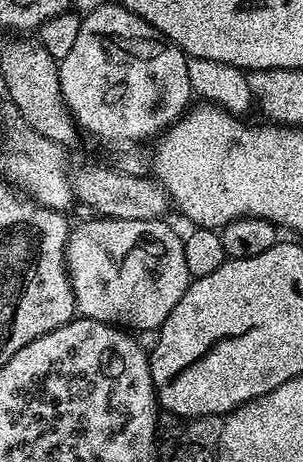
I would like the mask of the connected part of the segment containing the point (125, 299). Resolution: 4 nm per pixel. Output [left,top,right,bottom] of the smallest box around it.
[66,217,192,332]

